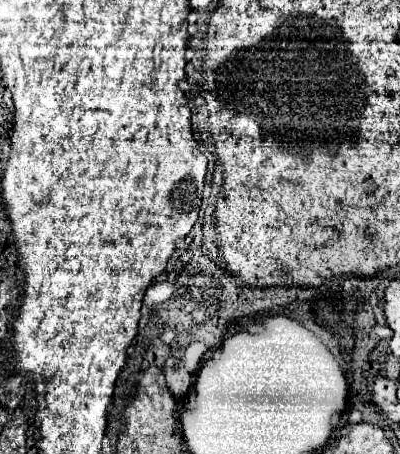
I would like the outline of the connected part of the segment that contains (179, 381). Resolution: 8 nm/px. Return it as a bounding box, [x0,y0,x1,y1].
[163,357,193,399]

